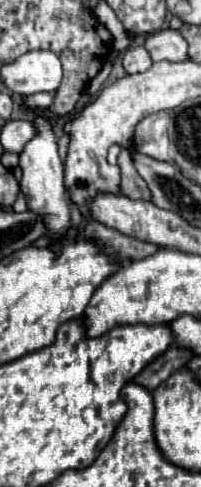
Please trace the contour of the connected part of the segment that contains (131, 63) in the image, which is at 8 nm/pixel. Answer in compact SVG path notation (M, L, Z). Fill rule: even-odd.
M134 47L124 53L122 65L124 65L126 73L142 73L152 65L152 59L144 47Z

